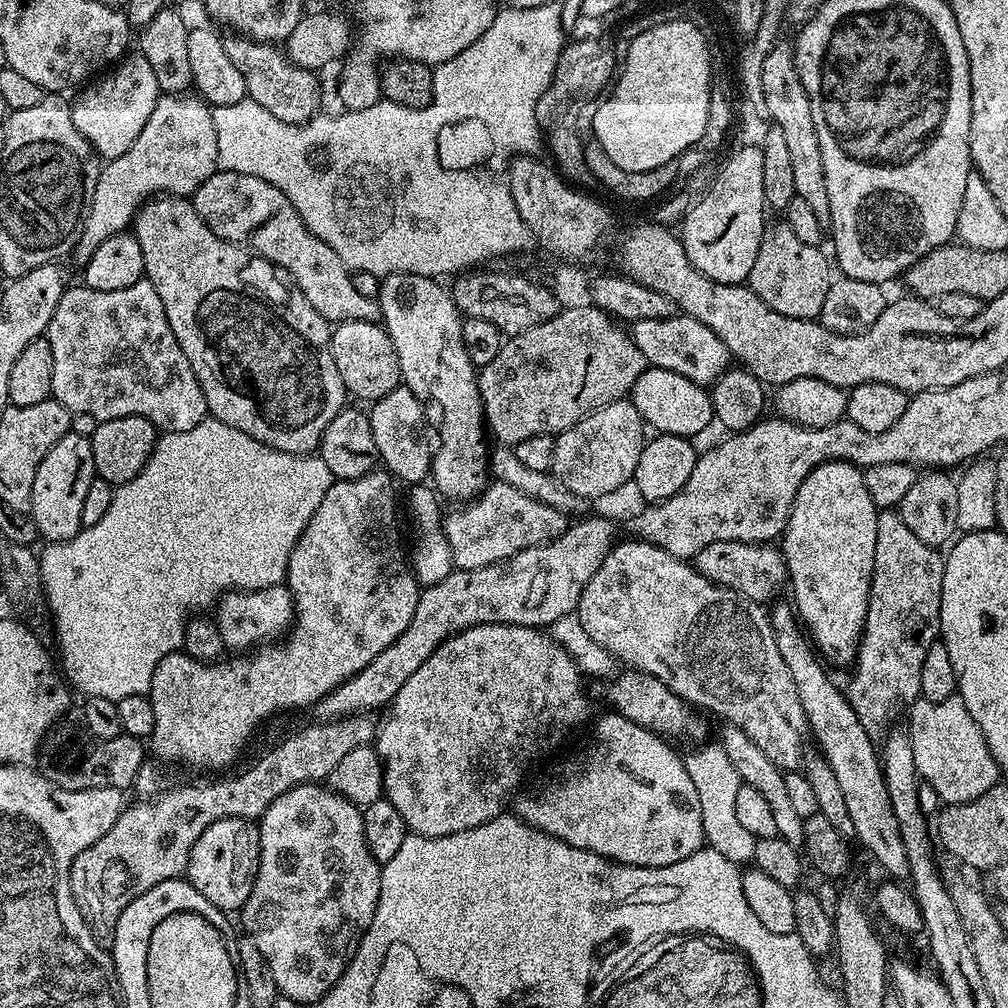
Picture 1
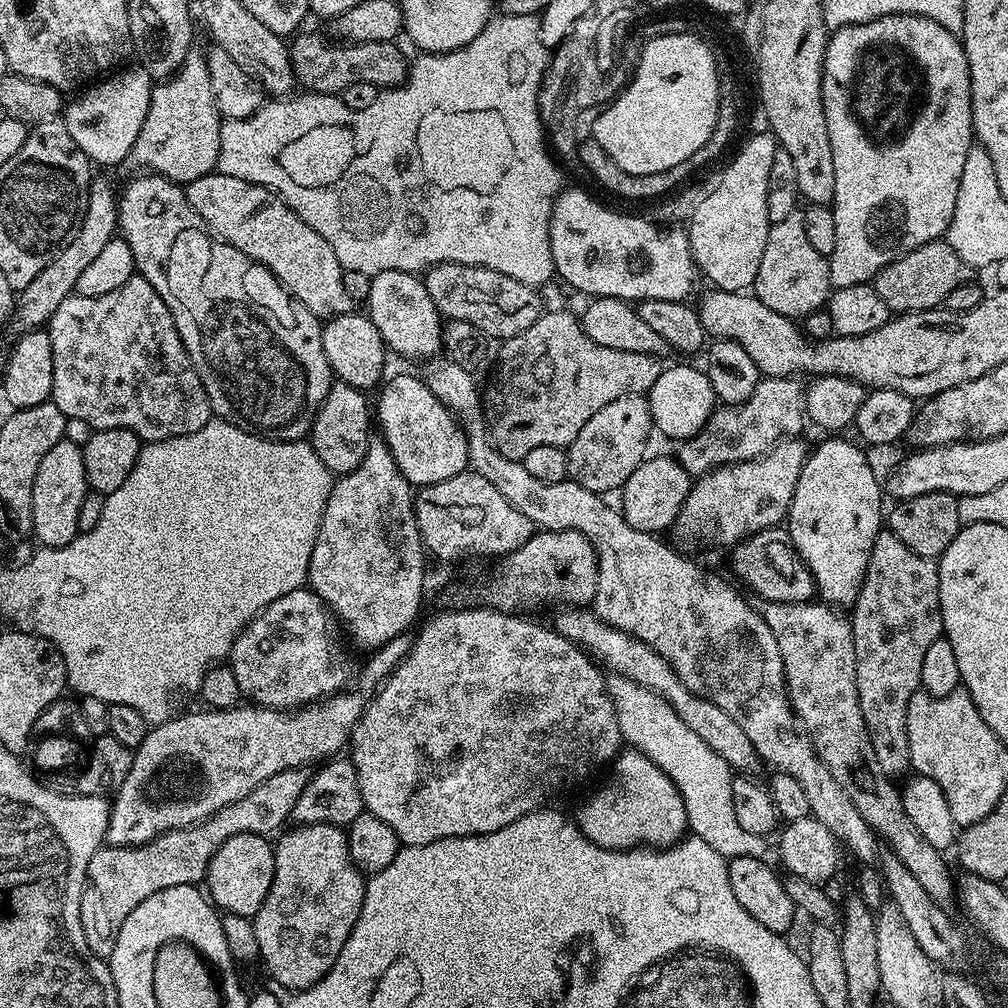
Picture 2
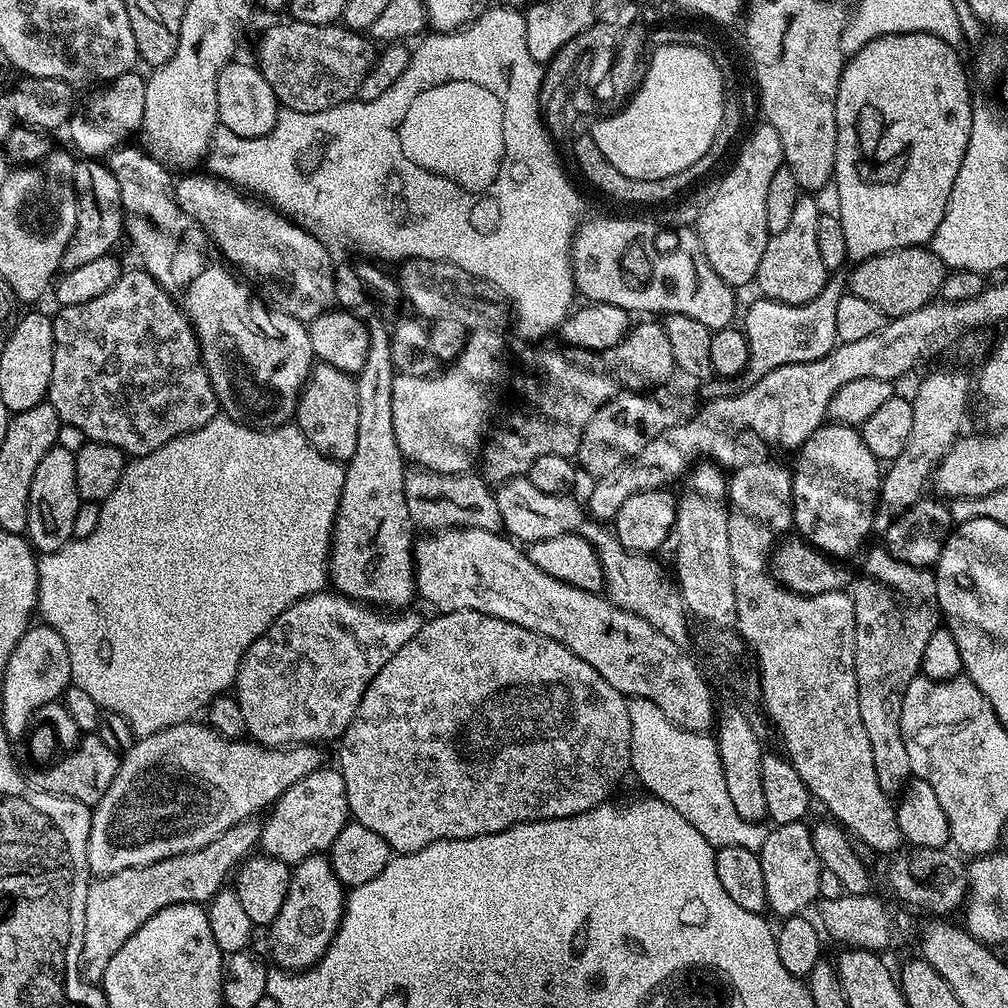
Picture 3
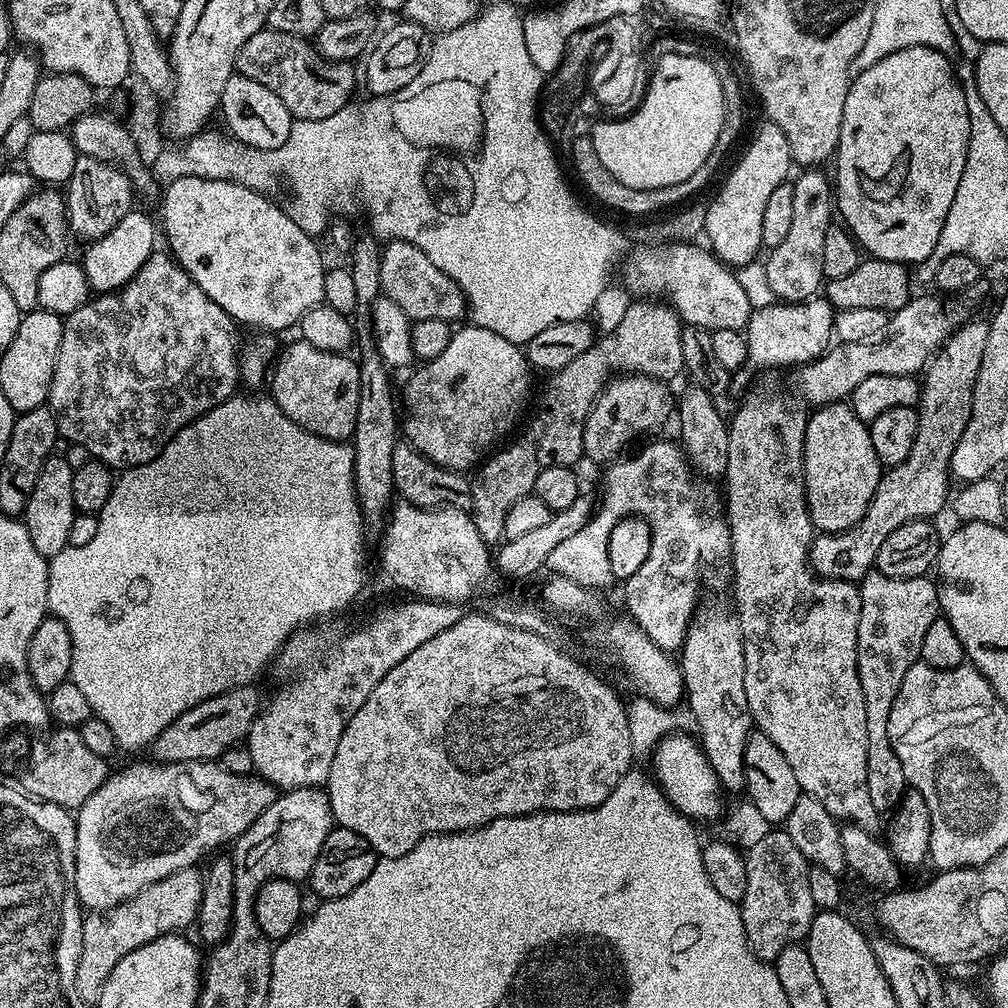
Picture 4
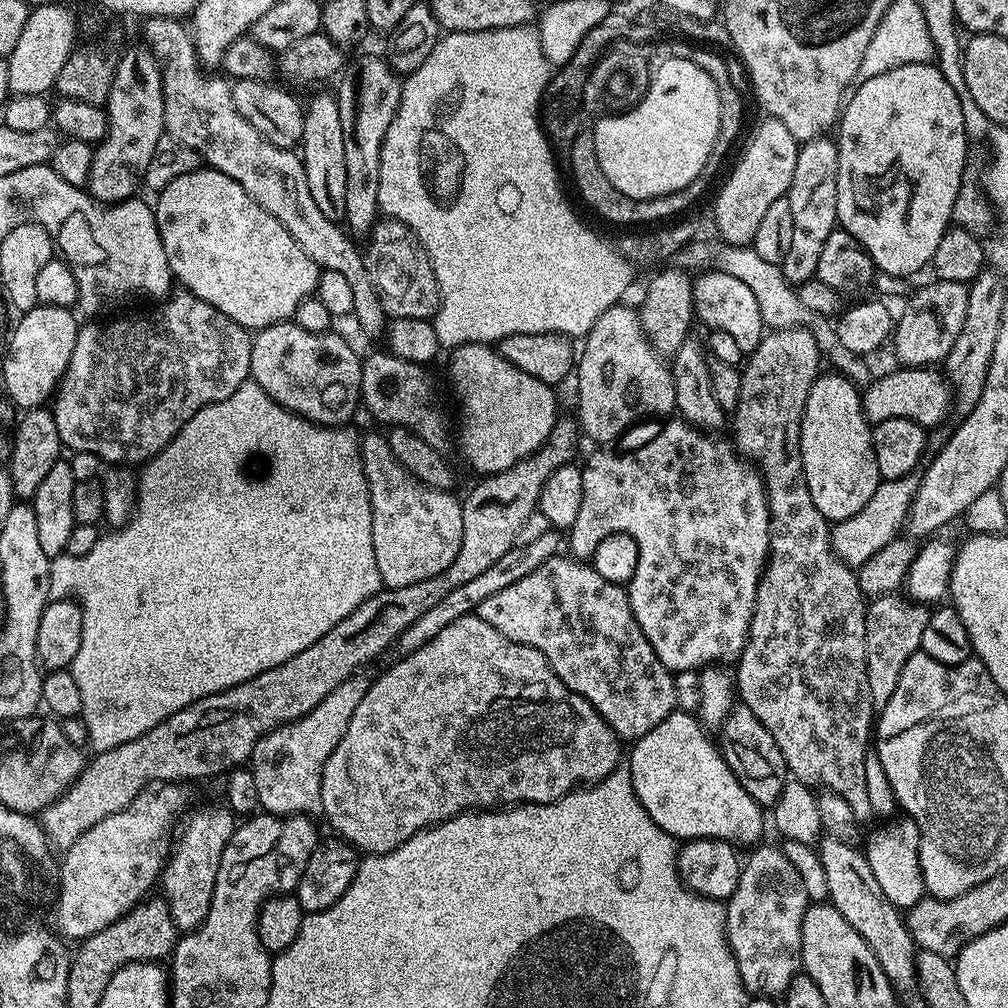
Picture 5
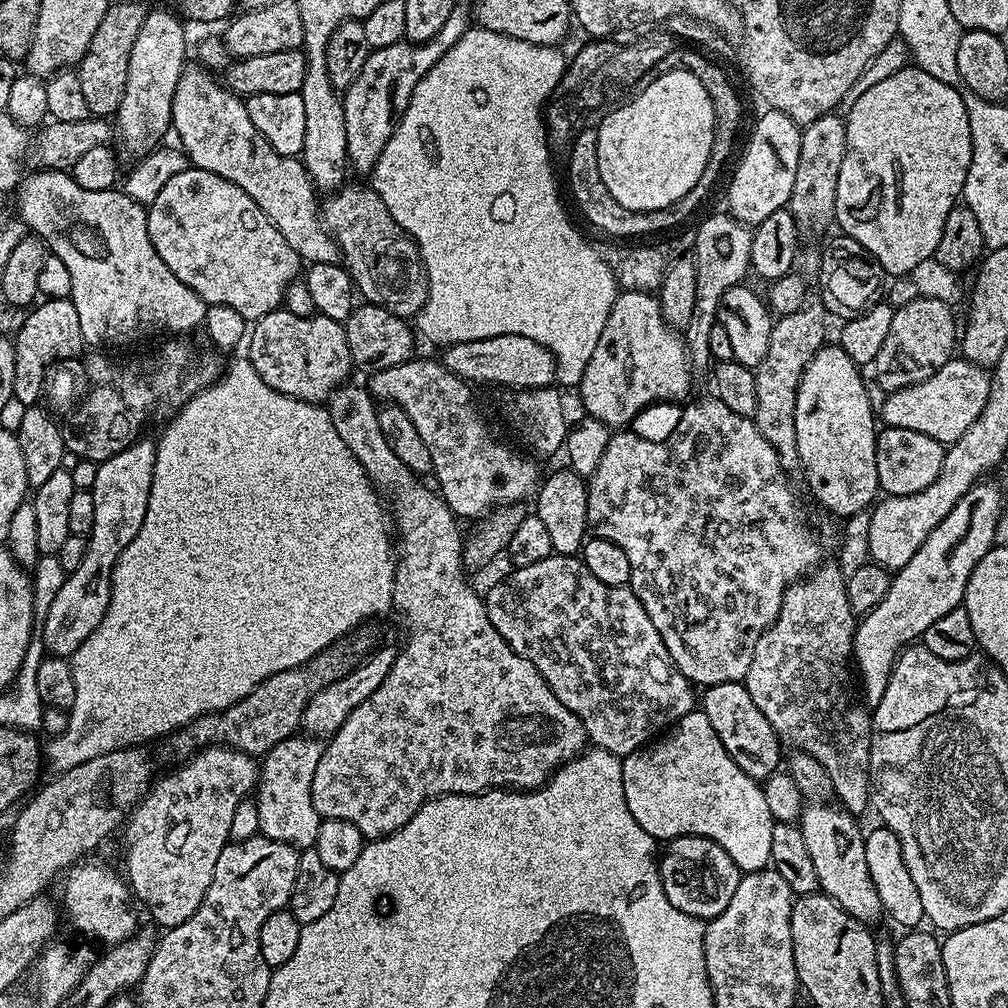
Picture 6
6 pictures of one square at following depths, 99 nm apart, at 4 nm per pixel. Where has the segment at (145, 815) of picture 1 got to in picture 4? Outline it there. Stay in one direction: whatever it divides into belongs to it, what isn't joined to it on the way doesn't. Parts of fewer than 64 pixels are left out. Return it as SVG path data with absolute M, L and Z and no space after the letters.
M193 866L178 870L146 886L121 904L107 910L92 910L85 915L82 954L74 970L74 990L78 990L78 998L82 998L82 1002L90 1006L97 1004L102 986L106 986L106 978L110 978L110 970L114 970L130 950L138 950L138 946L146 946L146 942L154 942L154 938L165 936L167 932L179 933L195 921L204 889L204 877L198 869Z

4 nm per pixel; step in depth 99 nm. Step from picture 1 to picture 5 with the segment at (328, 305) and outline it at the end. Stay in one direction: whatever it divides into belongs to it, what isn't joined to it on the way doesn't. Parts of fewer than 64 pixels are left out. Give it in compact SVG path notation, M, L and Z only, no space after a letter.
M201 166L174 178L155 200L158 234L165 246L175 283L202 298L202 302L210 302L210 306L222 310L222 314L243 328L259 330L291 321L301 302L315 293L322 271L320 267L308 257L302 246L298 246L298 242L294 242L294 238L290 238L282 222L262 210L262 206L258 206L258 202L234 182L234 178L216 168Z

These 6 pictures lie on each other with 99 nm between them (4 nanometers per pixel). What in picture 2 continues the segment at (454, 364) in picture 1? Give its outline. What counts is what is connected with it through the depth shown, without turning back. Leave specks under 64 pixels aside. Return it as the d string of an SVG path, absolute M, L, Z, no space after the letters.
M386 270L372 277L370 294L366 301L366 315L378 326L385 345L408 360L431 361L441 355L444 346L445 321L439 310L430 302L423 279L417 273Z

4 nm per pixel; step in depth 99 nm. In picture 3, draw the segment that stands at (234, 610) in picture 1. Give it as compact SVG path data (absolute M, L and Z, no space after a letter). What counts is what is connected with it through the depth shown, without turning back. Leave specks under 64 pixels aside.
M325 590L304 596L286 610L282 610L282 614L278 614L278 618L274 618L274 622L269 628L248 647L240 663L240 668L236 671L234 697L240 704L247 735L255 743L261 744L263 748L286 748L297 744L324 746L327 745L327 740L339 741L358 710L358 702L362 702L362 694L366 694L366 686L370 686L372 679L378 674L378 670L382 670L382 666L386 666L386 662L390 662L390 658L394 658L394 654L398 654L398 650L402 650L402 646L406 646L406 642L410 642L410 638L414 638L414 634L418 634L418 630L422 630L424 625L422 616L412 611L400 610L393 614L388 610L377 610L367 603L351 600L349 596L341 596L335 590Z

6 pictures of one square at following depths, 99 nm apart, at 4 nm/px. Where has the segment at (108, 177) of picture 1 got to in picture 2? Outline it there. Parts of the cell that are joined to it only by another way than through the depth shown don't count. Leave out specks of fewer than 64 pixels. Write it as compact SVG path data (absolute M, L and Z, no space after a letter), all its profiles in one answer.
M188 55L169 80L153 87L146 122L142 122L142 130L138 130L138 138L127 159L129 165L137 164L140 167L137 169L165 176L181 186L207 176L216 168L220 145L222 117L214 102L208 61L203 55L196 55Z

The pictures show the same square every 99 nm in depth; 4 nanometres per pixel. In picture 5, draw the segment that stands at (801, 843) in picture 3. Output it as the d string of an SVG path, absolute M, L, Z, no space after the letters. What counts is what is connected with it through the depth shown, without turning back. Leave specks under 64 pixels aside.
M761 843L743 861L740 881L726 902L728 945L745 989L769 998L785 995L791 980L801 971L802 918L809 906L802 878L783 847Z

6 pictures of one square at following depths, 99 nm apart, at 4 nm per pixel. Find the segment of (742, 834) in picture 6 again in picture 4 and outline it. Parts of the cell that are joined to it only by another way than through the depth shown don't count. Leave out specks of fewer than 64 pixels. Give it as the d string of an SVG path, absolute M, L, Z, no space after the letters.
M669 734L657 745L650 756L651 771L665 799L683 816L693 822L712 820L720 812L722 789L703 748L686 734Z

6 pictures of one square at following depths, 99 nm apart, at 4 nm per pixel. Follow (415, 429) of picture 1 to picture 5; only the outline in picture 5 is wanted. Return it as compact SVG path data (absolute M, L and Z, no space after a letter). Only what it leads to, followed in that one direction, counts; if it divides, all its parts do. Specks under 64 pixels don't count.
M463 344L451 356L448 380L460 403L460 436L464 439L464 456L469 466L480 472L481 477L497 476L502 470L510 470L519 460L533 456L548 441L558 419L553 385L506 362L492 344Z

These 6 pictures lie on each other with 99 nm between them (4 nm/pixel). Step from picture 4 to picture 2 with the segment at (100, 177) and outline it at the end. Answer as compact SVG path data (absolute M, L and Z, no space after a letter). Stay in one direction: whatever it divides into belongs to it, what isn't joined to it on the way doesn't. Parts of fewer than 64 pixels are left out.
M100 178L93 179L90 190L88 191L88 209L84 215L82 226L76 232L69 244L63 248L50 262L50 266L46 266L46 270L42 270L42 274L38 274L38 278L34 278L34 282L30 282L30 286L19 289L18 295L14 300L14 324L17 324L20 330L36 330L41 326L47 325L48 319L54 314L54 310L58 310L60 303L73 295L76 291L76 283L78 277L86 271L86 266L90 266L90 262L94 262L94 258L98 258L106 247L106 242L110 242L118 232L118 196L106 181Z

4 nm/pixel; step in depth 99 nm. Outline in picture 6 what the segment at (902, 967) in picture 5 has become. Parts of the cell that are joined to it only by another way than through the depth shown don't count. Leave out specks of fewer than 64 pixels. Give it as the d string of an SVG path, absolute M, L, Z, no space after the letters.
M812 802L801 812L798 821L798 827L801 830L803 841L806 844L807 853L814 864L819 891L825 896L830 897L846 914L853 916L861 924L869 926L875 925L874 922L879 916L882 916L884 907L878 898L878 890L874 886L874 878L870 878L870 866L866 866L866 846L864 845L865 833L860 832L857 817L851 812L844 811L843 807L835 806L828 802Z

